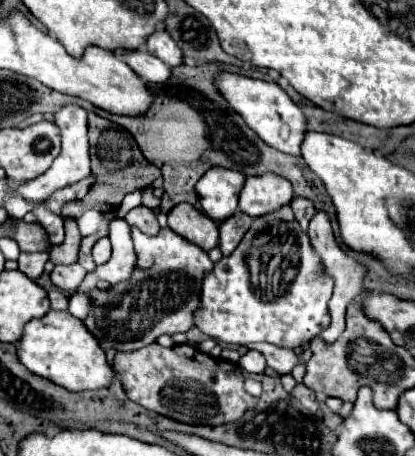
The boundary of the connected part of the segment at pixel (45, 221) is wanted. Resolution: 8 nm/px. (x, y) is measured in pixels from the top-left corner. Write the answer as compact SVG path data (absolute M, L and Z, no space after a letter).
M66 104L64 108L60 108L58 112L54 112L54 124L60 128L60 134L62 134L62 152L60 156L52 162L52 166L48 168L46 174L22 184L22 188L18 188L18 194L22 198L26 198L28 202L34 204L34 214L38 216L40 224L44 226L46 234L48 234L48 242L50 242L50 248L52 246L60 246L64 242L64 226L62 226L62 218L56 218L52 212L46 210L46 198L60 190L60 188L66 188L82 178L86 178L90 174L90 144L88 144L88 134L86 134L86 110L78 104Z

